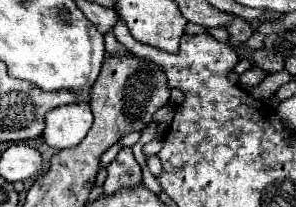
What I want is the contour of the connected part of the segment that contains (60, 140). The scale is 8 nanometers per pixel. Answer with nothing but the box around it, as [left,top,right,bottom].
[44,103,92,149]

